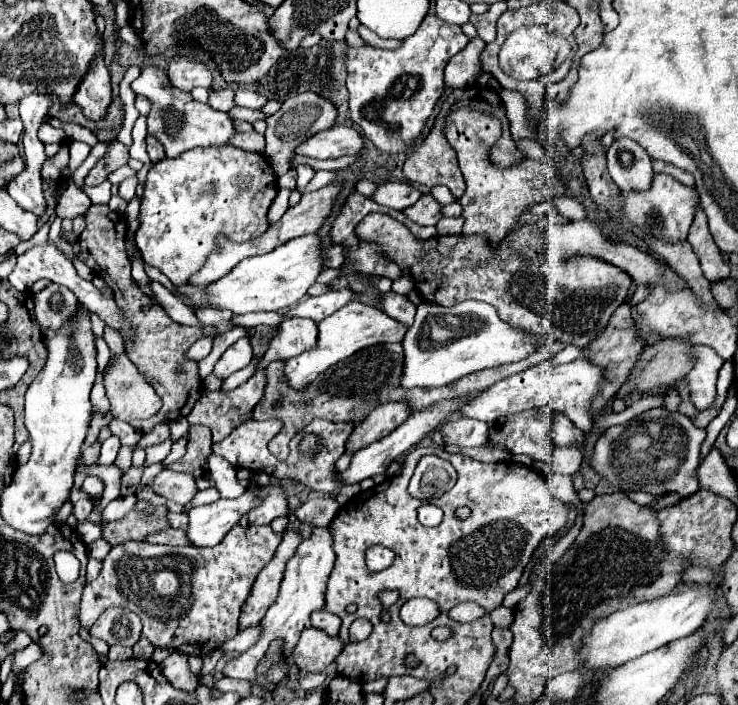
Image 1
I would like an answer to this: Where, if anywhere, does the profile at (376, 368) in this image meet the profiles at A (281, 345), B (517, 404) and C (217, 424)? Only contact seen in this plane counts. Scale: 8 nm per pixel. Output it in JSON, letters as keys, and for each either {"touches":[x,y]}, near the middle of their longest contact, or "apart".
{"A":{"touches":[274,361]},"B":{"touches":[514,374]},"C":{"touches":[263,392]}}

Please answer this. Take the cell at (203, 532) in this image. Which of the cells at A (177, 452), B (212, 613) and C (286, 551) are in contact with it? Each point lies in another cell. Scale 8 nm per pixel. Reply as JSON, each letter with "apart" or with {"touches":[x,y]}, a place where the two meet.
{"A":"apart","B":{"touches":[217,544]},"C":"apart"}

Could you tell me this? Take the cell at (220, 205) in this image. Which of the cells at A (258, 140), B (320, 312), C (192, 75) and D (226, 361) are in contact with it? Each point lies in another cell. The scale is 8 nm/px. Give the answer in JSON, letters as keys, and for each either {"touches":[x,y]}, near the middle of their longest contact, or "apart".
{"A":{"touches":[246,150]},"B":"apart","C":"apart","D":"apart"}

